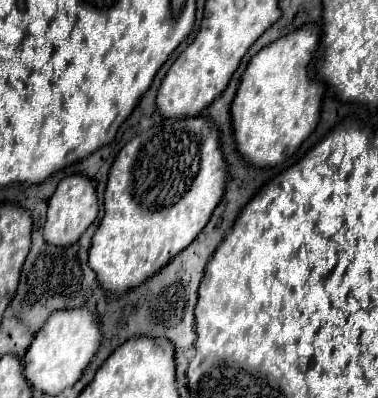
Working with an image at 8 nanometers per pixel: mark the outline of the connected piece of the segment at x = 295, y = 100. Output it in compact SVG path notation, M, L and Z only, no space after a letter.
M302 26L252 56L232 100L232 130L240 156L254 168L282 164L314 132L320 118L324 84L312 82L308 64L318 48L318 28Z

